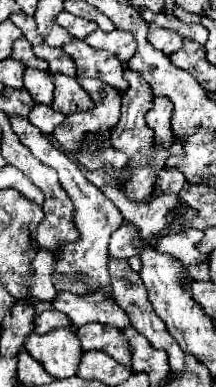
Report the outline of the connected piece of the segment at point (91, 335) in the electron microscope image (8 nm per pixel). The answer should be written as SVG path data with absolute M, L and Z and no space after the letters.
M99 322L85 324L75 330L83 350L101 350L113 356L119 364L129 366L131 362L131 350L127 350L127 342L123 342L123 336L115 326L103 326Z

